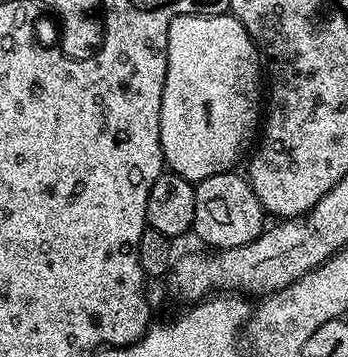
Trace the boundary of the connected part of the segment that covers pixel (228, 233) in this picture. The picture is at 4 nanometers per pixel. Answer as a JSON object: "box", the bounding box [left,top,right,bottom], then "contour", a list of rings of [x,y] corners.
{"box":[192,170,267,250],"contour":[[[230,170],[211,174],[195,184],[195,218],[192,231],[213,250],[243,248],[261,237],[267,224],[267,213],[262,208],[255,190],[240,171]]]}

